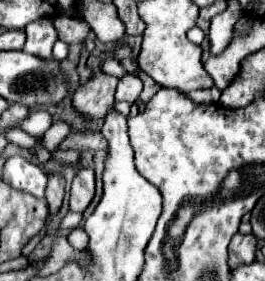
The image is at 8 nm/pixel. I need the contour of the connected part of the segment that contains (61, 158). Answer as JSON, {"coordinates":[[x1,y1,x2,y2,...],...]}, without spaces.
{"coordinates":[[73,150,51,152,51,156,63,165,78,163,80,159,80,154]]}

